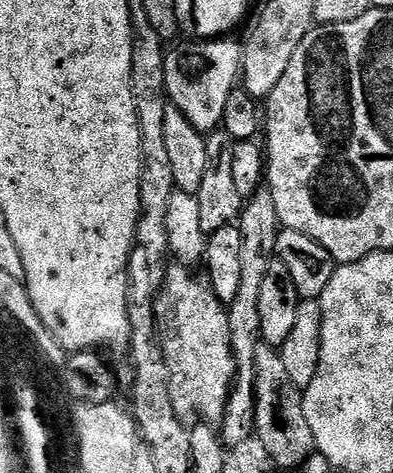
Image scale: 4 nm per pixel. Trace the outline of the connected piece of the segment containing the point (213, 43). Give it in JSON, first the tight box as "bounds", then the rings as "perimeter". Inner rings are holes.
{"bounds":[165,39,243,135],"perimeter":[[[193,39],[189,45],[181,45],[178,49],[170,48],[165,55],[165,86],[172,108],[178,109],[195,127],[206,135],[221,129],[223,110],[227,108],[227,95],[238,88],[241,71],[241,55],[243,45],[240,40],[233,39]]]}

